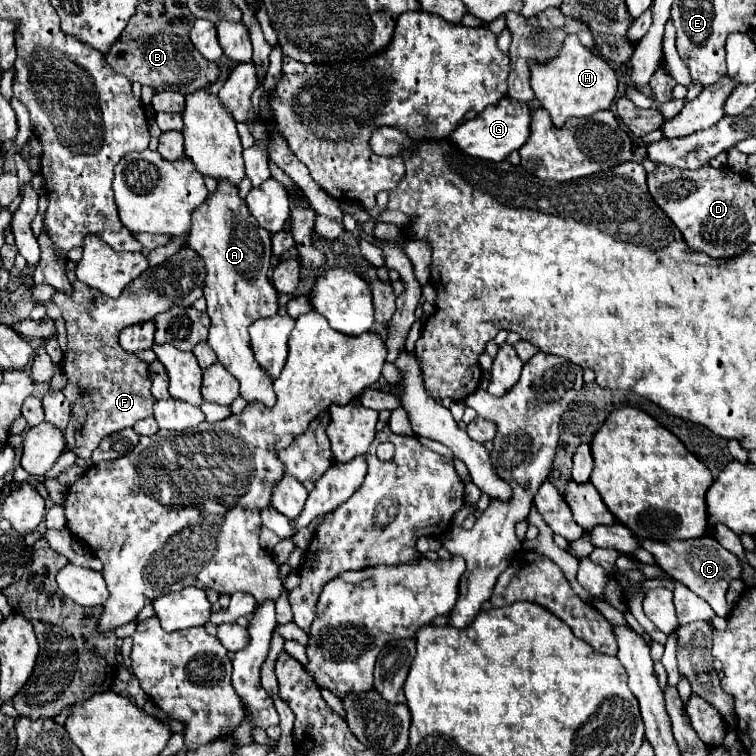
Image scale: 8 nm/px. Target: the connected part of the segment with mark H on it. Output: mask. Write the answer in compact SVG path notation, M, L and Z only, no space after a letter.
M568 36L556 60L546 66L536 64L532 68L530 84L540 104L548 110L556 128L562 128L564 122L572 116L584 118L592 116L594 112L608 110L618 92L618 76L612 66L600 56L594 56L588 48L584 48L576 36Z

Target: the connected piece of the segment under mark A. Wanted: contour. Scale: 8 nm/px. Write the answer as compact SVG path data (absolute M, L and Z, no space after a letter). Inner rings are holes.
M218 184L216 194L210 194L206 202L192 212L188 246L194 248L206 262L204 298L208 302L210 316L210 348L216 352L218 362L238 378L240 394L248 402L260 400L266 406L272 406L276 400L272 380L268 380L268 376L262 374L262 368L258 368L258 362L250 352L248 336L248 326L254 320L274 316L278 312L278 292L268 280L272 256L270 232L266 232L254 216L250 216L246 202L238 196L238 188Z

